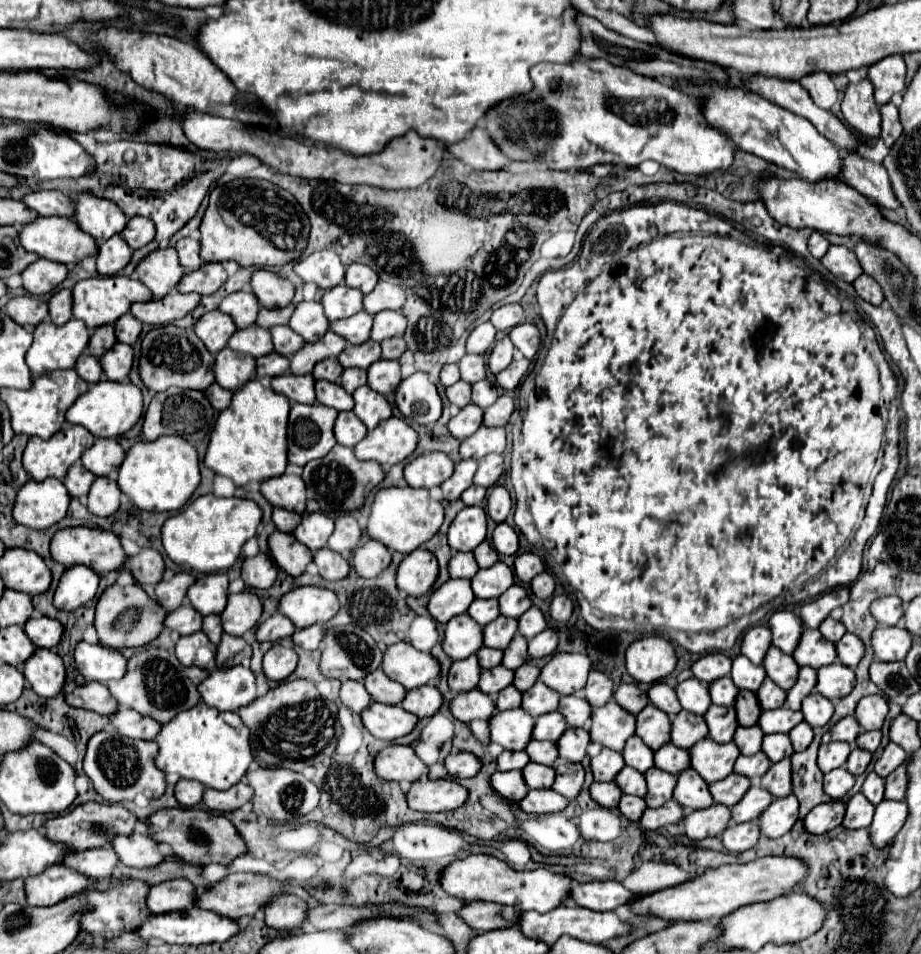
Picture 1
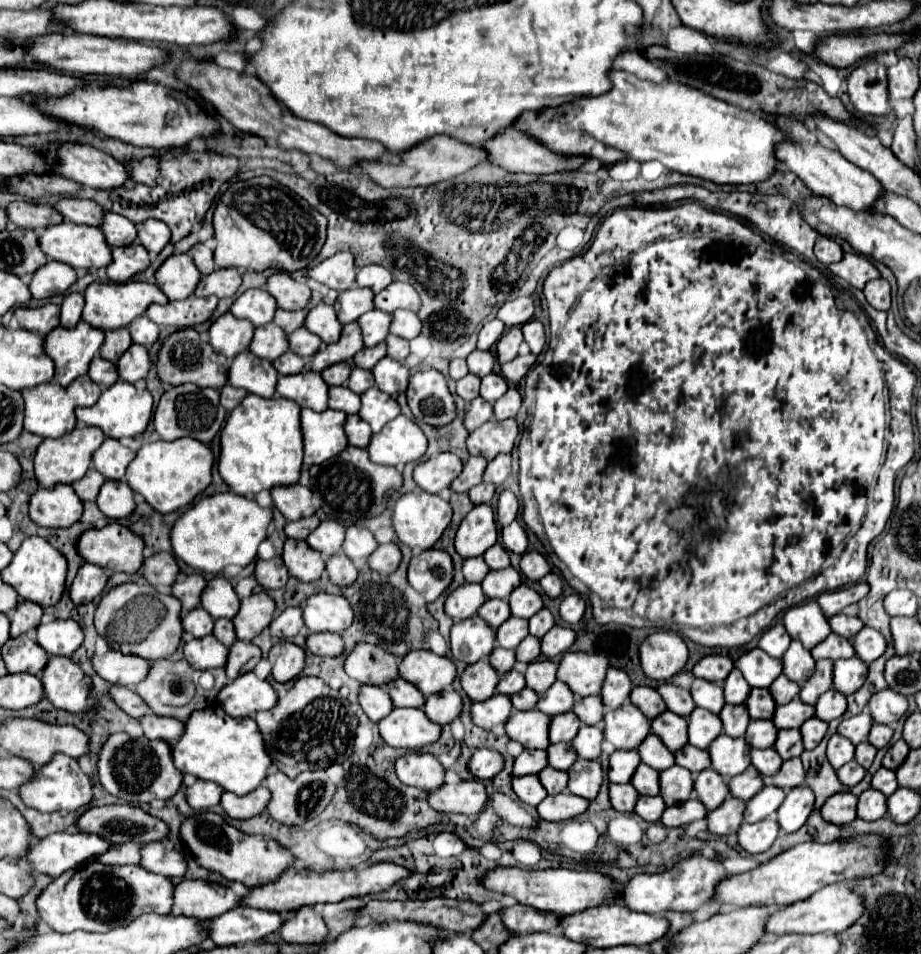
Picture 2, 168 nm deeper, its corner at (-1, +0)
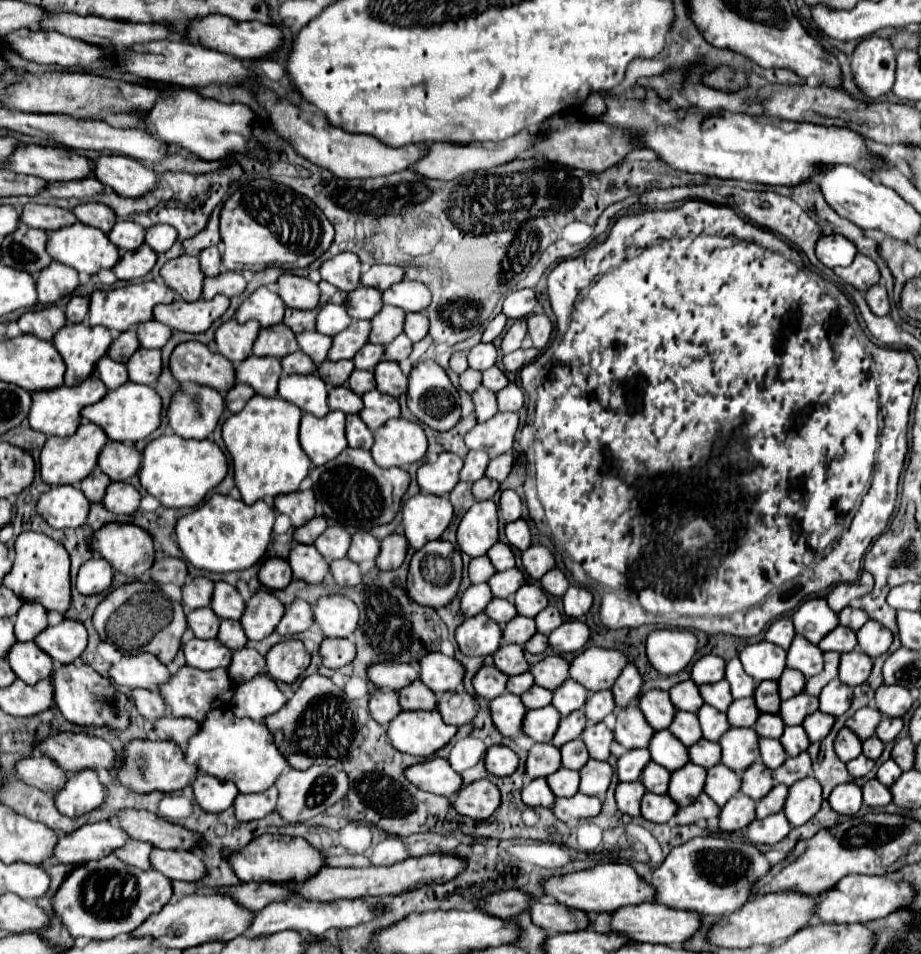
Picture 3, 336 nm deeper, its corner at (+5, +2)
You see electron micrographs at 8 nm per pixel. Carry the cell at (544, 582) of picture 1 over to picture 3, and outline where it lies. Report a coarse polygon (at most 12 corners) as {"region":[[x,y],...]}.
{"region":[[560,568],[542,576],[540,584],[546,592],[562,596],[570,586]]}

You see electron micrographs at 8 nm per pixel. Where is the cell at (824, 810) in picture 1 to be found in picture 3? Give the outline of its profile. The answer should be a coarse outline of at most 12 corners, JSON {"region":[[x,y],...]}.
{"region":[[854,782],[832,790],[828,802],[838,814],[862,808],[862,788]]}

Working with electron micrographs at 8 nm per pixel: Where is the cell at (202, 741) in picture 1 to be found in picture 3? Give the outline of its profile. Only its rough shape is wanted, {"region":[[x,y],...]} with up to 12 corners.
{"region":[[212,710],[186,760],[268,790],[288,768],[262,722]]}

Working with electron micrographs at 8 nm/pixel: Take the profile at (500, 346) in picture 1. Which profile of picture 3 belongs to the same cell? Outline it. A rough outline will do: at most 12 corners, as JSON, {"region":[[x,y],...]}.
{"region":[[516,320],[500,344],[502,354],[518,350],[526,332],[526,320]]}

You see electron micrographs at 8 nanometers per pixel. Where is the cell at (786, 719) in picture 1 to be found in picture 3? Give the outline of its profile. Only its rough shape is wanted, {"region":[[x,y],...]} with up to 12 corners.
{"region":[[806,692],[782,702],[786,726],[802,724],[818,710],[818,696]]}

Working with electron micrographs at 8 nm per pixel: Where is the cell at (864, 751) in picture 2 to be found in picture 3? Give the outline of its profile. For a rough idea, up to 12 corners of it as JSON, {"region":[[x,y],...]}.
{"region":[[878,736],[864,740],[866,758],[880,758],[884,744]]}

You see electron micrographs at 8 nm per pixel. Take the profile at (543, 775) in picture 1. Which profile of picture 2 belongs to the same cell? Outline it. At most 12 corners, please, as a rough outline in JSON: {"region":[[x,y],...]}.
{"region":[[548,766],[538,774],[548,794],[560,794],[568,784],[566,772]]}

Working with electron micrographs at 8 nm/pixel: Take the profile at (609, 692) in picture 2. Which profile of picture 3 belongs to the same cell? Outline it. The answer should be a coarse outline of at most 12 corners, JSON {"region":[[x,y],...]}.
{"region":[[628,664],[612,688],[616,706],[624,708],[638,698],[642,680],[638,668]]}

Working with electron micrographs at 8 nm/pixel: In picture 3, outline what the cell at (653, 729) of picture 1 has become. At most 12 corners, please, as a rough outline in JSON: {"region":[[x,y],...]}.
{"region":[[676,712],[670,730],[684,746],[702,738],[698,716]]}

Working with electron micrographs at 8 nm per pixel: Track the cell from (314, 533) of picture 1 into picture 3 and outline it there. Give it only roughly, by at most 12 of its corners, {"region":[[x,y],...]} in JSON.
{"region":[[330,526],[314,546],[328,560],[344,558],[350,534],[342,526]]}

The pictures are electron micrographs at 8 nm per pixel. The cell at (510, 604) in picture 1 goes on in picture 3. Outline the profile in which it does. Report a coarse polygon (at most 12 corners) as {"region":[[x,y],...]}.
{"region":[[536,584],[514,594],[518,614],[536,616],[548,606],[548,596]]}

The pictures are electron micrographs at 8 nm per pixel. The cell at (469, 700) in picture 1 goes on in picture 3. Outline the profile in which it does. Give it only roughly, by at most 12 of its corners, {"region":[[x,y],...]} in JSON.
{"region":[[516,694],[490,702],[496,728],[516,738],[522,732],[526,706]]}

